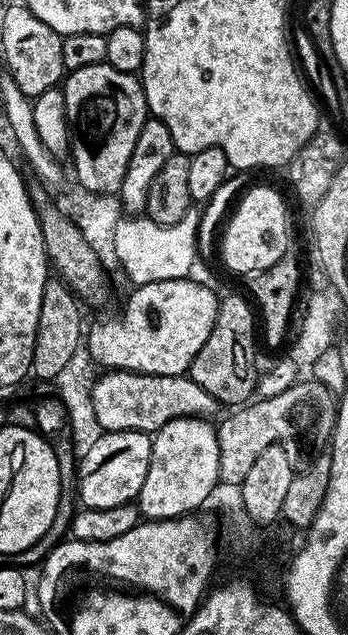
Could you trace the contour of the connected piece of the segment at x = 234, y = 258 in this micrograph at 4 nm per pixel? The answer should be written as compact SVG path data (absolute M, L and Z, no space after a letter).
M273 188L251 189L238 202L221 236L222 262L233 272L252 274L275 266L289 251L289 212L284 198Z

